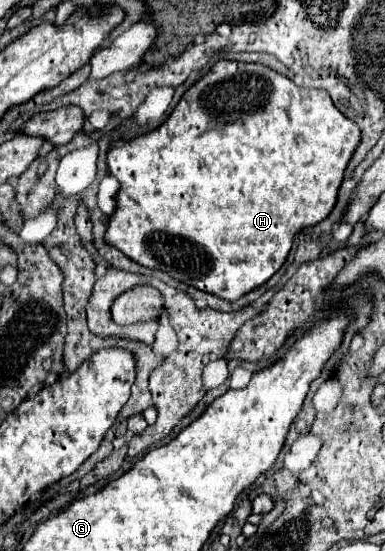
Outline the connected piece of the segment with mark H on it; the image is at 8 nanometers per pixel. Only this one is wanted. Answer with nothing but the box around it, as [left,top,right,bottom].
[105,61,359,301]

